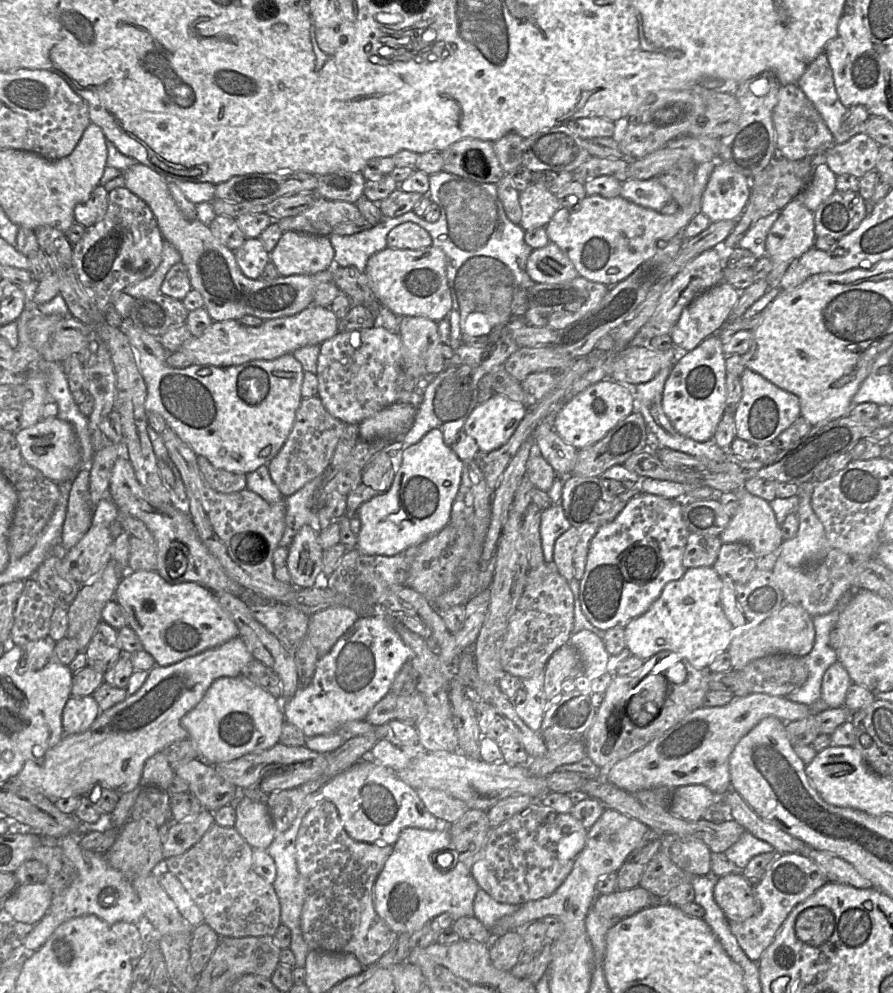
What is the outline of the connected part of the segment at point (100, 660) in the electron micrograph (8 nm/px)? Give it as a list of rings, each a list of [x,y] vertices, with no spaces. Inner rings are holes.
[[[100,621],[85,652],[87,665],[105,673],[122,655],[117,630],[105,621]]]

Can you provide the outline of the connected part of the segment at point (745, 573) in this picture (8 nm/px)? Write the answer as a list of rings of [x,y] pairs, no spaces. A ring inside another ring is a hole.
[[[723,543],[713,569],[721,578],[729,576],[736,584],[743,584],[756,570],[756,558],[745,543]]]

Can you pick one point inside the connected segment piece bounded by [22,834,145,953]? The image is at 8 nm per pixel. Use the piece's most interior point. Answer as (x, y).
(92, 892)

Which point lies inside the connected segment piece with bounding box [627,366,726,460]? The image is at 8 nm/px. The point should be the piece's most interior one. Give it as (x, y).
(648, 396)

